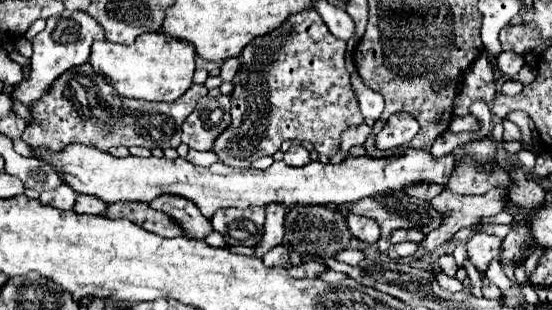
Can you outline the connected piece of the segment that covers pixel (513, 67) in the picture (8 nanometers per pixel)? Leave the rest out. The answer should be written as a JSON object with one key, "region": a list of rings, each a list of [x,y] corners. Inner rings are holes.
{"region":[[[501,52],[497,58],[497,68],[505,78],[515,76],[523,68],[523,58],[521,54],[511,54],[511,52]]]}

